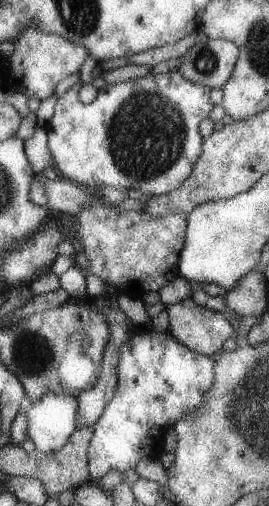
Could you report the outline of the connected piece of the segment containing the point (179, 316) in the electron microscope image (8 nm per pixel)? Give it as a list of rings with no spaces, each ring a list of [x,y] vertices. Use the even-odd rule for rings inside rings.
[[[192,297],[165,307],[169,326],[166,330],[180,344],[206,356],[214,356],[222,344],[235,336],[232,323],[213,311],[198,305]]]

